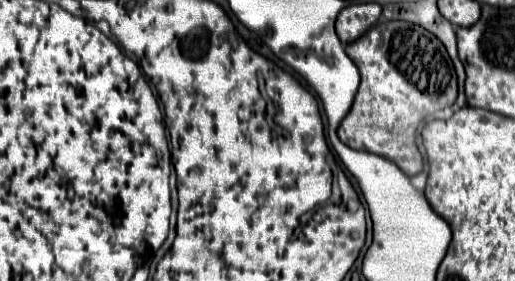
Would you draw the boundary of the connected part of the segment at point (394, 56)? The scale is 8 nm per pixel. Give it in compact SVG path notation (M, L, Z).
M395 20L373 26L347 46L347 54L361 72L361 86L337 130L341 142L395 162L407 176L419 174L423 170L423 156L415 144L419 124L457 100L457 76L445 46L425 28Z

